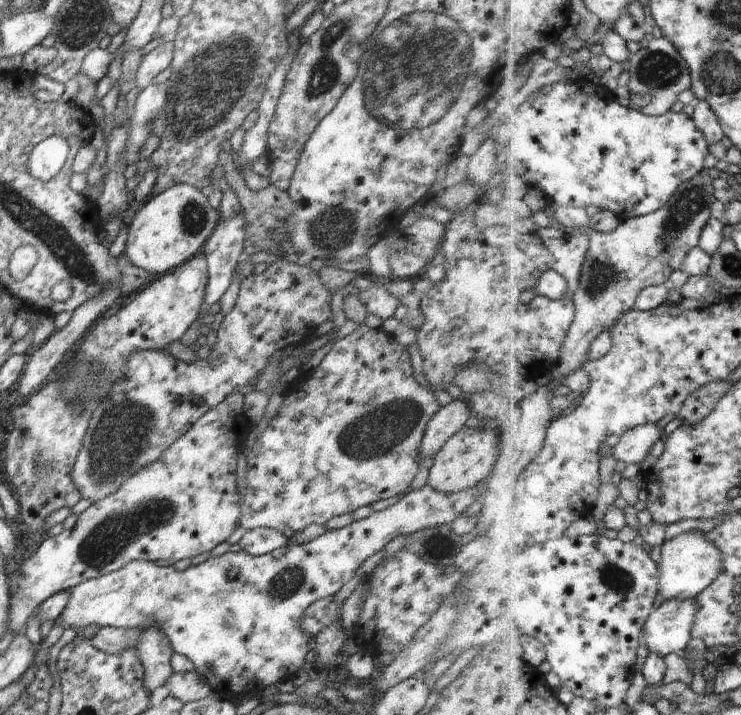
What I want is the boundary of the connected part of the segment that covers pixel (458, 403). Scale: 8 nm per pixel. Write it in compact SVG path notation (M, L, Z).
M463 397L452 399L448 404L441 406L428 421L420 445L421 460L426 456L434 456L472 416L467 400Z

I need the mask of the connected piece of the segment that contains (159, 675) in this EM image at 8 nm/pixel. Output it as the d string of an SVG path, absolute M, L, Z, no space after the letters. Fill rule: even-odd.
M157 627L142 629L136 649L137 657L144 667L144 688L154 693L157 688L165 686L165 682L173 673L170 667L173 652L168 637Z

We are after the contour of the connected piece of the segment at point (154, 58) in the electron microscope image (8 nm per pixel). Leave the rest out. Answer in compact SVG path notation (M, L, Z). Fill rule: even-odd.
M164 41L151 52L147 53L137 69L137 75L135 77L136 90L141 91L148 85L151 85L152 80L170 66L172 59L173 41Z

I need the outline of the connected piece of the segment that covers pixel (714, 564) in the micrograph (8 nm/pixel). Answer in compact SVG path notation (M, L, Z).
M687 531L668 539L662 548L661 592L664 602L673 598L697 598L723 573L723 550L702 531Z

